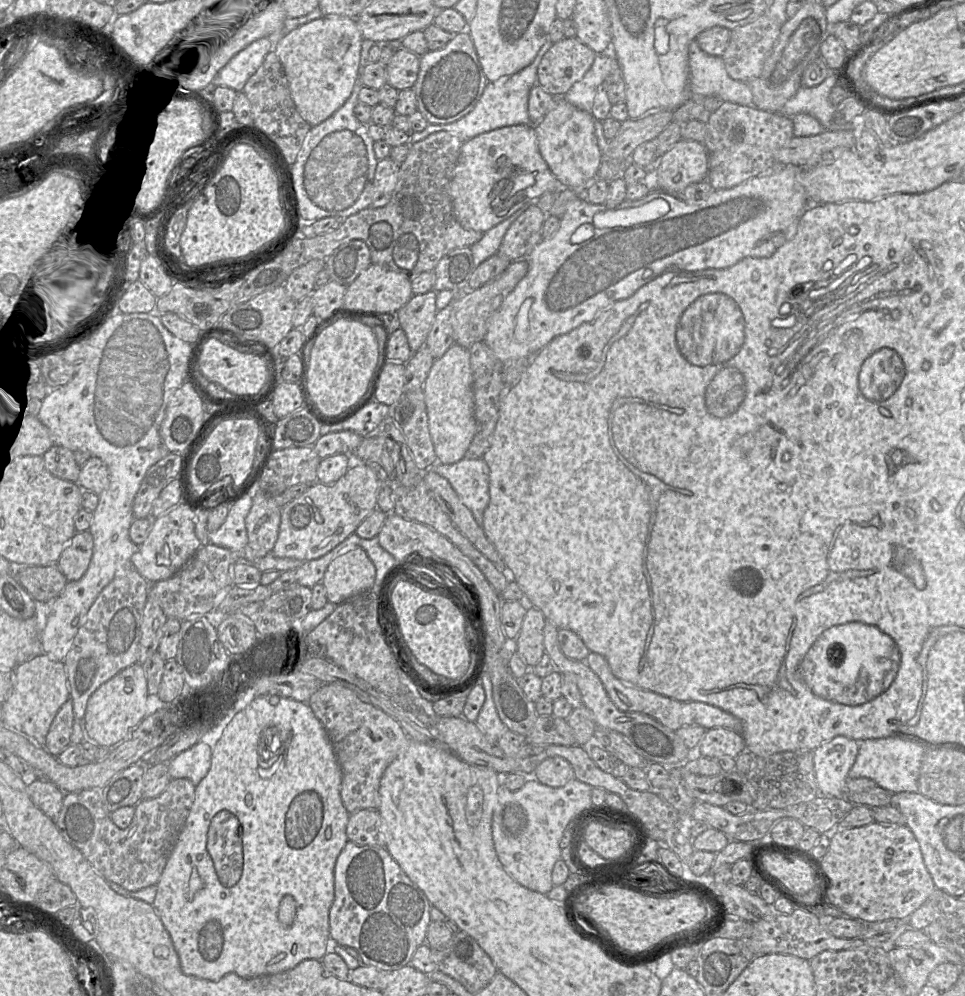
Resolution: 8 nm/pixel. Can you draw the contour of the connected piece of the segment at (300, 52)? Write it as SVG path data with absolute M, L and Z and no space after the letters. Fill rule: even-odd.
M322 16L321 18L316 19L310 23L307 23L301 26L300 28L290 32L287 36L280 39L280 41L276 44L275 53L283 66L283 70L285 72L289 84L292 100L300 116L311 127L317 126L318 124L322 123L327 118L329 118L331 115L333 115L350 97L355 82L357 80L357 77L358 75L360 75L360 54L361 54L362 41L363 41L363 37L357 26L355 18Z

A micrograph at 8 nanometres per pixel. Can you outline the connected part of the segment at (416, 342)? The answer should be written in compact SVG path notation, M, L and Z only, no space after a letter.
M431 290L424 294L413 295L397 311L400 328L404 331L413 353L422 349L437 314L437 292Z

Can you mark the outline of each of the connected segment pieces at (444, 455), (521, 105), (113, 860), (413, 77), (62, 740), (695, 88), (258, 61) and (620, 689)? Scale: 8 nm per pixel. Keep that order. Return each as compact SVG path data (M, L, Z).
M454 343L443 356L435 359L424 382L423 392L429 432L437 461L442 464L453 464L462 460L476 434L469 349Z
M550 41L538 51L535 59L527 67L514 73L508 77L502 77L495 82L488 82L480 99L475 107L459 120L449 124L428 124L425 129L420 132L411 132L407 144L411 145L419 142L435 132L448 132L458 137L462 142L478 136L480 134L513 125L529 125L530 118L528 114L528 98L530 90L537 85L537 69L546 54L552 47Z
M172 779L160 795L135 805L133 820L125 829L120 829L105 809L102 788L65 793L55 824L103 878L126 890L138 891L158 883L192 807L195 789L189 779Z
M400 48L385 67L386 81L398 91L411 89L417 80L419 68L420 56Z
M67 700L57 712L46 736L45 749L57 757L70 744L70 736L74 723L73 703Z
M694 39L689 45L689 97L716 97L749 106L753 95L748 83L731 78L722 57L711 56Z
M263 38L252 44L241 53L240 58L218 81L216 88L242 92L247 81L255 74L271 51L274 51L274 46L268 38Z
M589 652L585 662L599 677L609 698L621 711L644 713L656 719L672 731L676 731L685 725L699 725L706 730L715 727L731 729L735 732L741 733L742 735L742 722L734 715L716 706L698 701L676 700L633 685L628 685L614 676L604 656L596 652Z

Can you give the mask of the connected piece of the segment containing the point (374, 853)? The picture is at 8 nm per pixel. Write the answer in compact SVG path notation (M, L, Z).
M346 843L339 854L334 870L335 897L330 908L330 937L340 946L355 949L365 966L392 971L410 965L415 950L425 943L431 922L431 904L384 847Z

